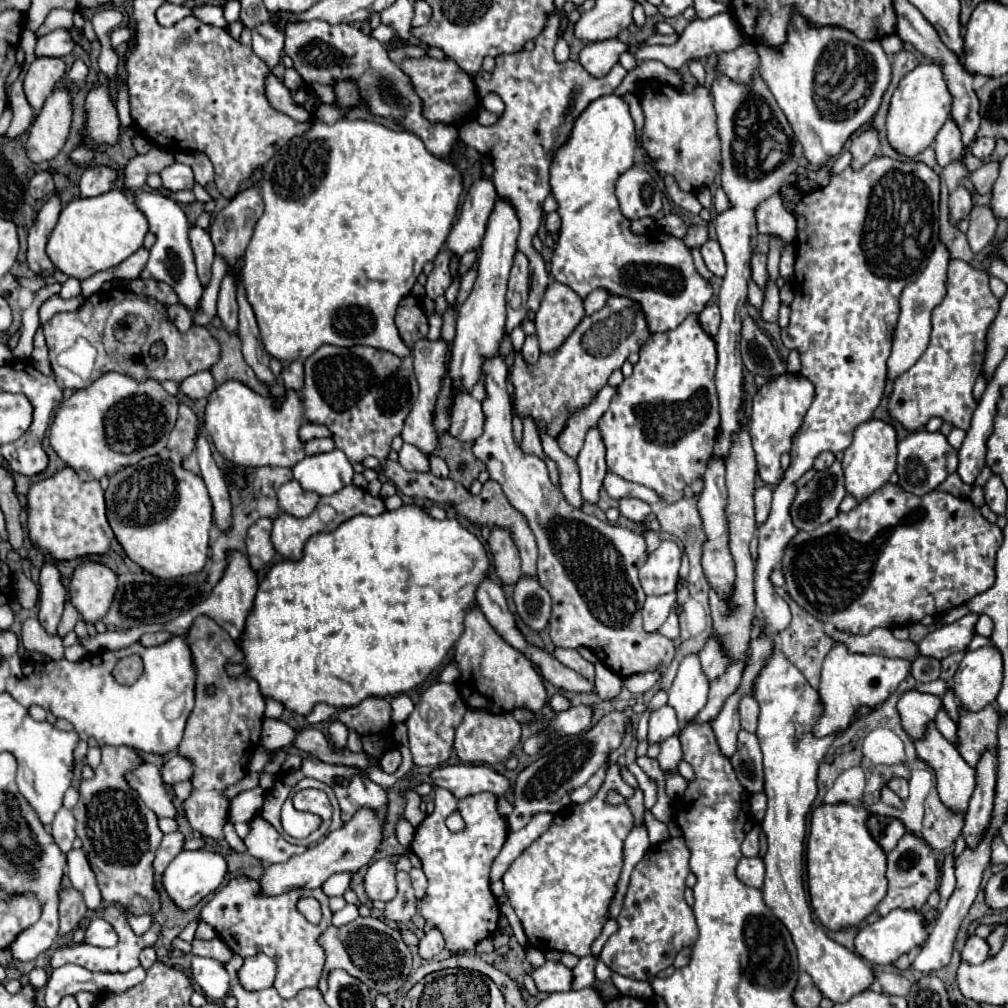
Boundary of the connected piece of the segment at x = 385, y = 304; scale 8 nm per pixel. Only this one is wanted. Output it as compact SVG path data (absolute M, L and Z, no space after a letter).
M342 118L332 126L316 122L302 136L290 138L290 142L286 146L282 146L282 150L278 150L264 166L264 180L262 180L264 214L260 216L260 220L254 226L254 234L252 234L252 240L246 248L244 268L242 268L242 282L244 282L246 294L248 294L248 302L254 308L254 314L256 314L256 320L260 326L262 344L264 344L266 352L270 356L278 358L280 362L306 360L322 344L344 346L344 348L364 344L364 346L388 350L400 358L410 354L410 350L402 342L398 328L394 324L396 306L412 290L424 264L434 260L438 256L442 244L446 242L448 232L454 222L454 216L456 216L460 192L462 192L460 172L452 164L448 164L446 160L440 160L434 154L430 154L424 148L422 140L408 130L392 130L392 128L378 124L378 122Z

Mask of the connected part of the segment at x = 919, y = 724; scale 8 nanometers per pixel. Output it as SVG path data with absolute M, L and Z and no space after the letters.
M908 690L898 700L898 714L902 720L904 732L912 740L922 740L926 736L928 724L936 720L936 714L942 710L942 698L934 694L924 694L918 690Z

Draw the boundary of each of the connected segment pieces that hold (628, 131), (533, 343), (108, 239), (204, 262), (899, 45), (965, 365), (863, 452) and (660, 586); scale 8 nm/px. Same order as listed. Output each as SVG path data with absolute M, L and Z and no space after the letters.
M608 94L594 100L574 122L570 142L556 152L554 164L550 168L550 186L552 196L558 202L558 214L562 218L562 228L552 256L552 278L560 284L570 286L580 298L586 298L592 290L606 290L612 296L626 296L636 300L642 306L648 330L668 332L678 328L686 316L700 314L712 298L712 286L704 280L692 260L690 248L682 238L676 238L668 232L644 234L642 238L630 230L630 220L622 214L618 198L614 194L614 184L622 172L634 164L636 134L634 120L628 112L628 104L622 96Z
M536 334L526 336L526 342L524 342L524 346L522 346L522 356L524 356L526 362L530 362L530 364L534 364L534 362L538 360L540 348L538 348L538 336L536 336Z
M114 188L94 198L72 198L60 212L60 218L48 238L46 254L66 276L86 280L96 272L108 270L134 254L148 232L148 220L128 196Z
M192 224L190 226L190 244L192 244L196 266L198 266L198 278L202 284L208 284L210 266L214 260L214 244L210 240L210 232Z
M895 34L885 36L880 42L885 53L890 56L903 49L903 41Z
M952 260L948 266L948 292L944 300L932 312L932 336L926 352L920 360L900 374L894 382L894 396L890 396L888 410L890 414L906 428L906 430L920 430L928 424L932 416L940 416L942 420L954 424L956 428L968 430L972 422L972 412L976 410L976 402L972 398L972 386L982 370L982 350L984 350L984 336L986 326L996 317L999 308L999 299L992 294L988 286L988 272L976 270L962 260Z
M876 418L858 424L854 430L854 440L844 450L844 458L842 458L848 494L856 496L858 500L864 500L882 484L886 484L890 474L896 470L896 446L898 446L898 438L892 424Z
M664 540L640 568L640 584L646 594L666 594L676 588L682 550L676 542Z

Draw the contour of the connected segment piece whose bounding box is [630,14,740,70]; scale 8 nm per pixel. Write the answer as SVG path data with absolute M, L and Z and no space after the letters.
M718 14L718 16L712 16L708 20L700 20L700 18L690 20L686 30L680 34L678 42L672 46L644 46L644 48L630 48L630 52L648 56L652 60L660 60L670 70L678 70L682 64L686 64L690 60L698 60L698 58L708 56L708 54L732 52L738 48L738 44L740 44L740 26L738 24L726 24L726 14Z

